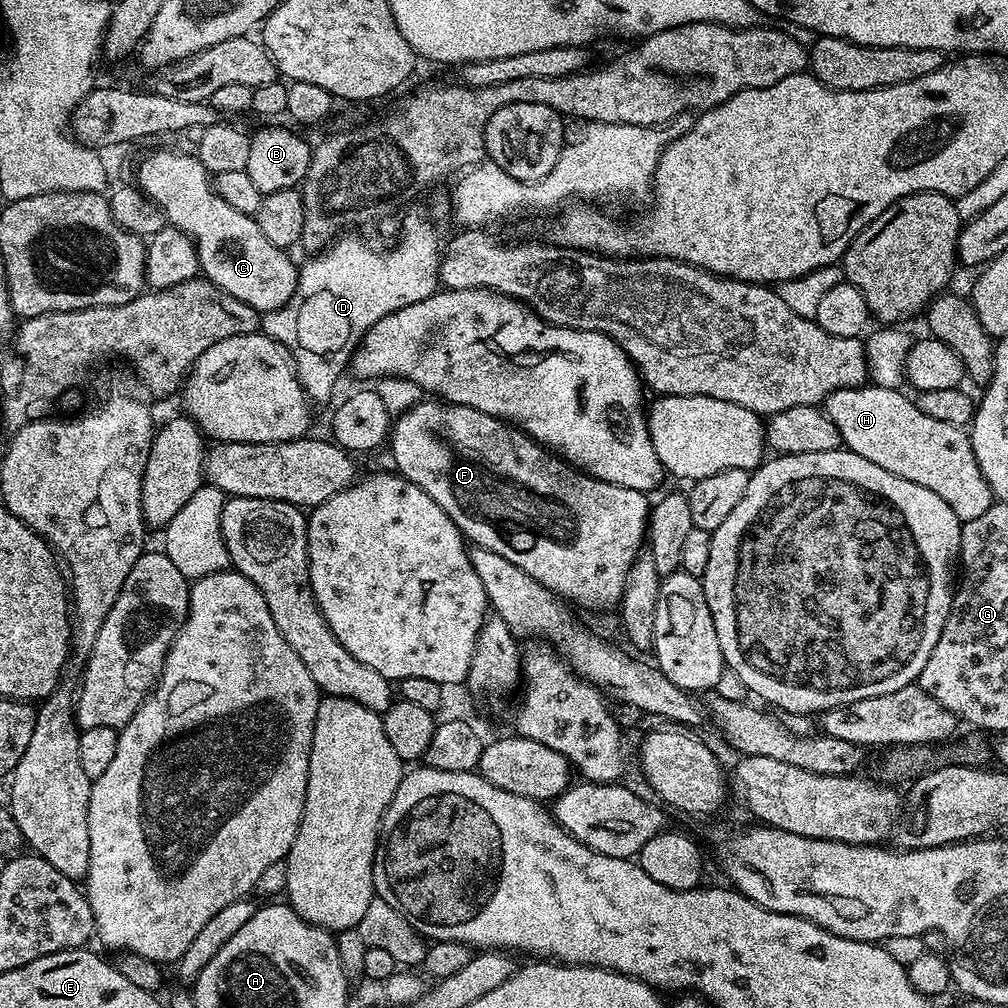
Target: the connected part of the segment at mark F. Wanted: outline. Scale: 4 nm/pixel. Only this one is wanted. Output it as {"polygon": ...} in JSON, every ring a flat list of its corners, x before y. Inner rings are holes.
{"polygon":[[424,398,412,408,395,417,390,429,391,444,392,460,396,463,395,471,399,475,405,476,410,482,417,484,422,490,426,490,426,494,430,494,430,498,434,498,434,502,438,502,438,506,442,506,442,510,446,510,448,517,459,526,461,532,475,547,494,550,494,554,502,554,502,558,514,562,514,566,526,570,526,574,530,574,530,578,542,582,542,586,546,586,565,601,573,600,574,603,581,604,584,608,615,609,619,605,626,574,630,574,630,566,636,561,636,557,641,555,646,544,650,500,645,493,587,476,579,468,573,468,571,464,561,460,544,445,537,444,532,437,527,436,519,428,499,420,497,416,482,414,470,406,441,402,436,398]]}

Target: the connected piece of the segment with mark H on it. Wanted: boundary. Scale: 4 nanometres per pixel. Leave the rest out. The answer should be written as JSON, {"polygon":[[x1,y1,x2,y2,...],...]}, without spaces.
{"polygon":[[865,386,862,388,843,388,830,394,822,407,827,412,830,422,838,428,843,447,847,451,866,458,866,462,874,462,874,466,882,466,882,470,890,470,890,474,898,474,898,478,906,478,910,482,918,482,918,486,926,486,926,490,934,490,960,521,979,518,986,514,994,503,994,497,978,462,974,458,972,437,958,426,950,426,950,422,937,422,927,414,918,410,915,399,904,397,903,391,895,388,878,388]]}

